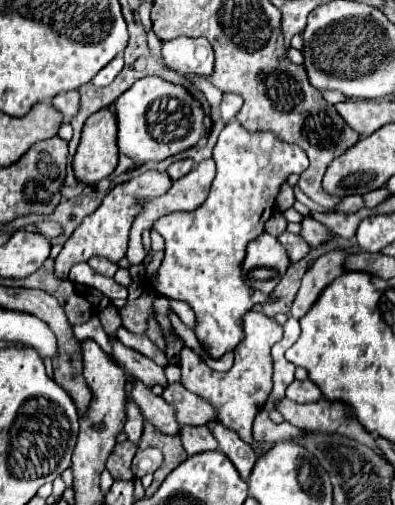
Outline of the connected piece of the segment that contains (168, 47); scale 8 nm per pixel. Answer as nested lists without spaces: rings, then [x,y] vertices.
[[[176,37],[170,41],[162,41],[162,65],[180,75],[208,75],[214,67],[214,51],[206,39]]]

